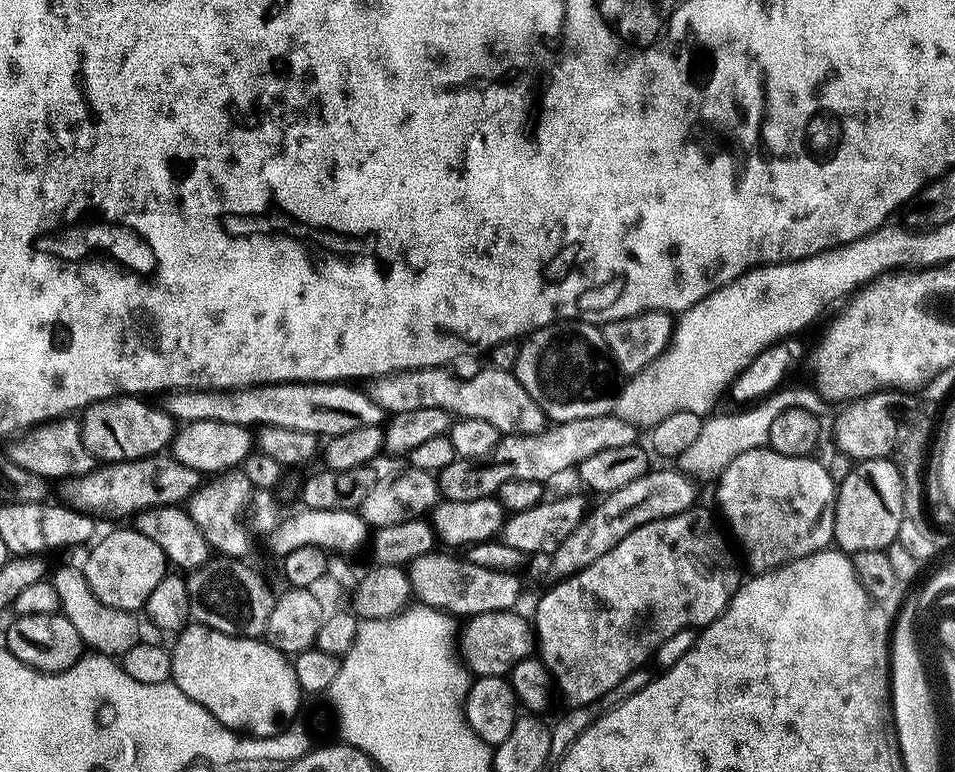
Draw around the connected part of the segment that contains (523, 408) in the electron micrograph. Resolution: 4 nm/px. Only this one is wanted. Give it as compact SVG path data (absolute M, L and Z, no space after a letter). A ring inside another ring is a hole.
M485 366L469 380L459 380L448 372L451 371L447 367L415 368L410 372L394 372L390 376L373 379L370 394L390 414L445 408L450 414L460 418L466 416L482 418L482 422L490 422L490 426L494 426L506 436L536 436L545 431L544 411L538 406L538 402L534 402L534 398L530 398L530 394L526 394L526 390L512 372Z

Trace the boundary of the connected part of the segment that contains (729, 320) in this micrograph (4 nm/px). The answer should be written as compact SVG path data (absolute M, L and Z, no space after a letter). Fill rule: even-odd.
M868 236L844 244L841 248L831 248L822 254L796 260L792 264L765 264L759 268L751 268L734 282L722 286L693 308L684 311L675 321L672 342L668 349L646 370L631 377L625 388L623 385L619 389L615 415L626 418L637 426L651 426L675 412L707 413L714 396L722 388L727 389L759 352L788 338L784 336L791 332L802 331L811 320L816 320L823 314L827 304L832 304L843 296L851 297L865 284L881 275L882 270L892 270L892 240L872 240Z

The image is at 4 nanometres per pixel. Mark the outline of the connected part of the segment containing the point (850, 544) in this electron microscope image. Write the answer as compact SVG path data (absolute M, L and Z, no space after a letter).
M885 458L882 460L862 460L859 461L852 469L850 474L846 474L844 480L839 481L836 490L836 517L834 518L834 544L839 551L845 554L851 554L858 550L886 550L894 543L897 543L899 538L899 526L904 520L904 503L902 502L902 478L900 470L896 467L891 459Z

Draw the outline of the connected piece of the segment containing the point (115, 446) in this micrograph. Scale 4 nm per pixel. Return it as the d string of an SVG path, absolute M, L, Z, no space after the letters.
M113 396L111 400L97 400L88 408L83 409L80 420L80 437L90 450L90 454L100 462L117 460L141 460L147 456L159 456L171 445L177 431L177 421L163 407L147 404L147 399L139 396Z

